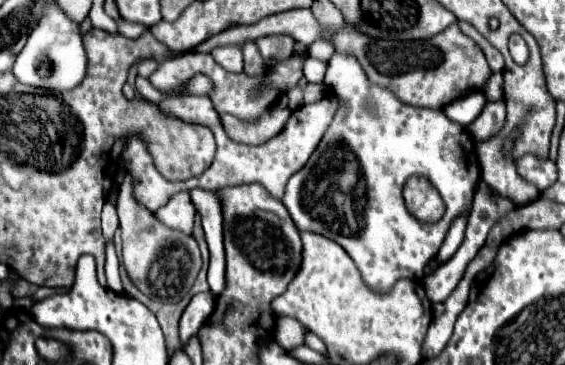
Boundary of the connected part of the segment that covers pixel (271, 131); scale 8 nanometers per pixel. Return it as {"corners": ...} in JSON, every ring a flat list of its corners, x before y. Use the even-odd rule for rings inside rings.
{"corners":[[271,107,254,122,238,120,232,114,222,114,220,120,232,140,243,144,258,145,276,136,284,128,288,116,290,116,288,108]]}

